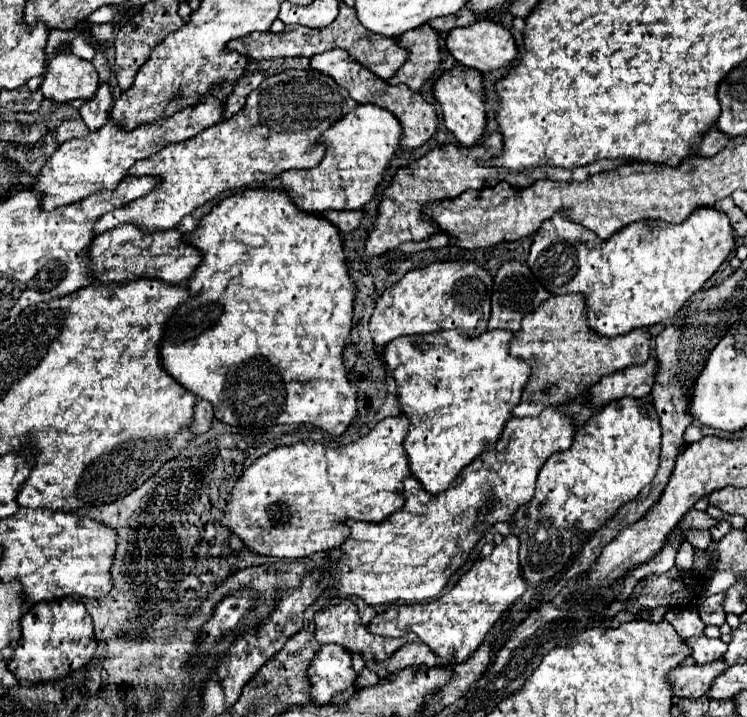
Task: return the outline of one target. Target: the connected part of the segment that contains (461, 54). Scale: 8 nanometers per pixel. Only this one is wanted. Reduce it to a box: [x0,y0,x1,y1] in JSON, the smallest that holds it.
[446,20,518,72]

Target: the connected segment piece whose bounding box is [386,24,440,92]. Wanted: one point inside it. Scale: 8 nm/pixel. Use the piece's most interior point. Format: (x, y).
(423, 60)

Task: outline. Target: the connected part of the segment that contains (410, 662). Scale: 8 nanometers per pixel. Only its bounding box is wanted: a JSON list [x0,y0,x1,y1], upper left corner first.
[376,642,436,676]

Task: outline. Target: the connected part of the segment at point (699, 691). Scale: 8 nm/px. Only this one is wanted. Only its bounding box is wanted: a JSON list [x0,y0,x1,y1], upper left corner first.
[670,660,728,698]

